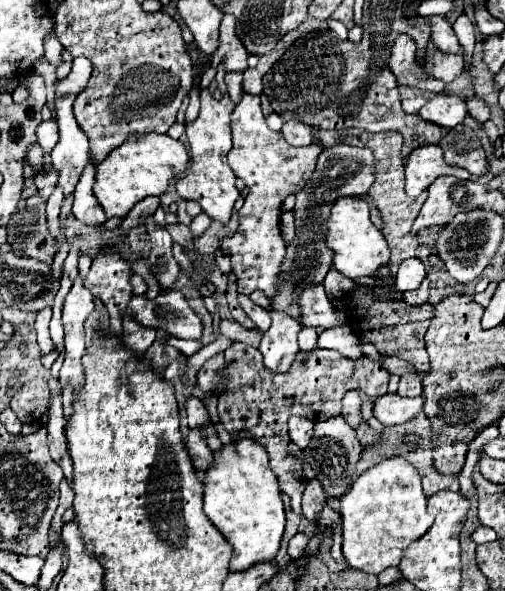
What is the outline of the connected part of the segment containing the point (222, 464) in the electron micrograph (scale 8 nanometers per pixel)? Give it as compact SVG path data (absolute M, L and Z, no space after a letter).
M238 434L230 444L212 454L214 462L204 480L204 514L234 548L230 560L232 572L246 570L256 562L274 560L280 548L286 516L276 474L268 464L266 448L254 438Z

